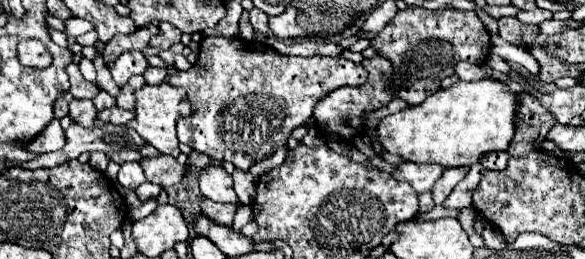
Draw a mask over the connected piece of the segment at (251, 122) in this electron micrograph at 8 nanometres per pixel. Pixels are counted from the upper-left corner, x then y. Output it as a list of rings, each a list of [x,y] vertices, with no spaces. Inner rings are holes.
[[[204,37],[196,65],[186,73],[174,73],[168,83],[182,87],[192,105],[192,117],[178,121],[180,143],[188,143],[196,151],[208,153],[222,163],[228,161],[236,169],[248,171],[254,163],[270,157],[280,145],[284,145],[292,129],[304,125],[312,117],[312,109],[320,97],[344,85],[360,87],[366,83],[366,79],[368,71],[344,57],[292,57],[280,55],[272,47],[258,45],[254,41]]]

